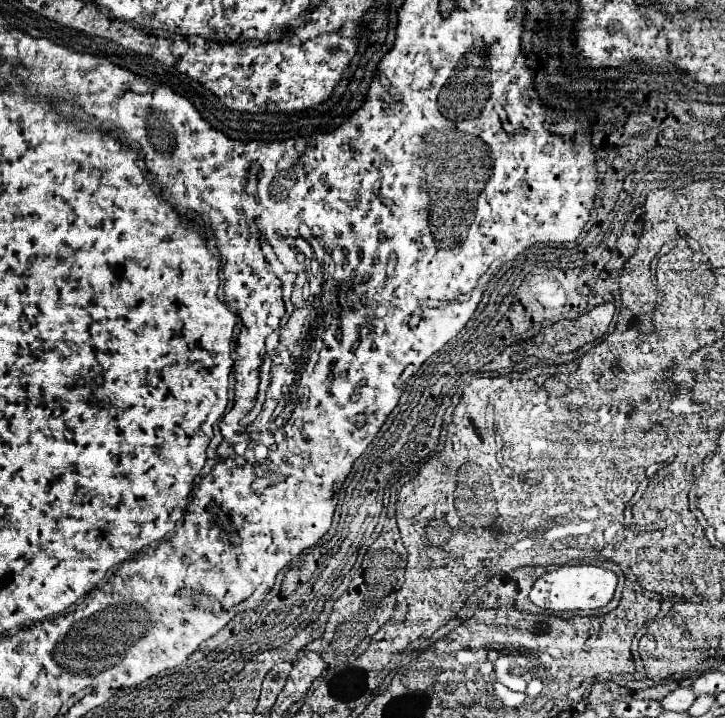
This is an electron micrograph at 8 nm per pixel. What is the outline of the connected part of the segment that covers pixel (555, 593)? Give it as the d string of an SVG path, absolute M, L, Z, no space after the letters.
M563 565L555 571L539 577L531 589L531 601L549 611L579 611L579 609L601 609L605 607L615 593L617 575L605 567L597 565Z

